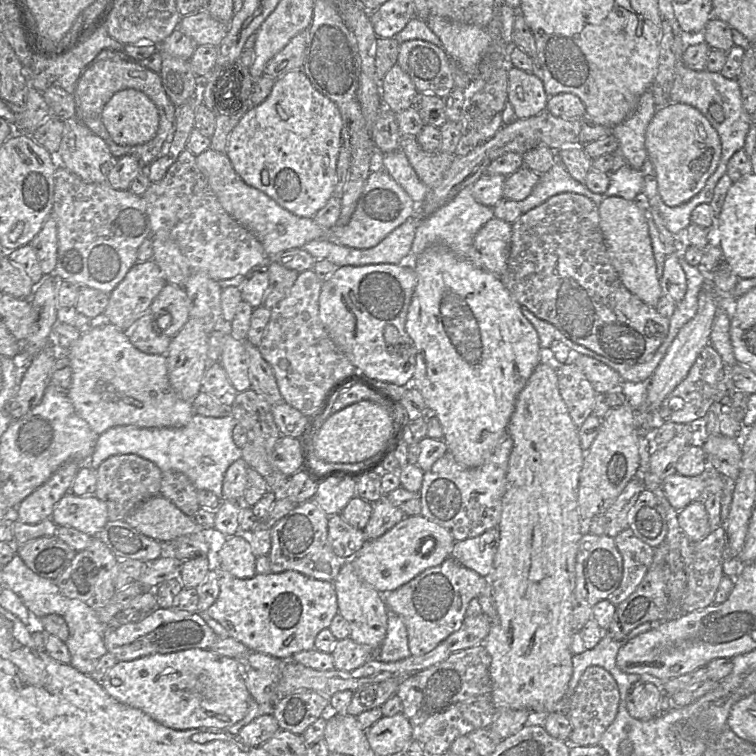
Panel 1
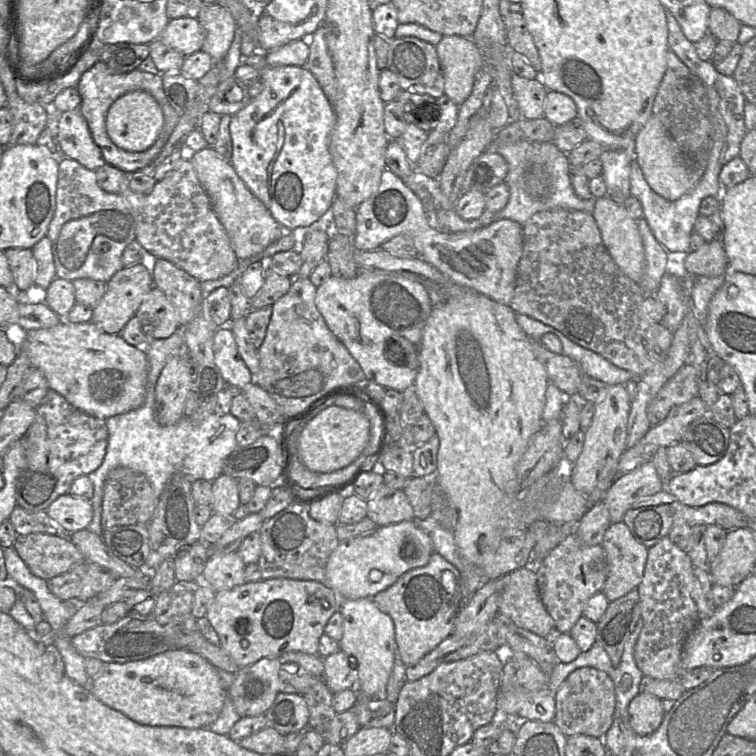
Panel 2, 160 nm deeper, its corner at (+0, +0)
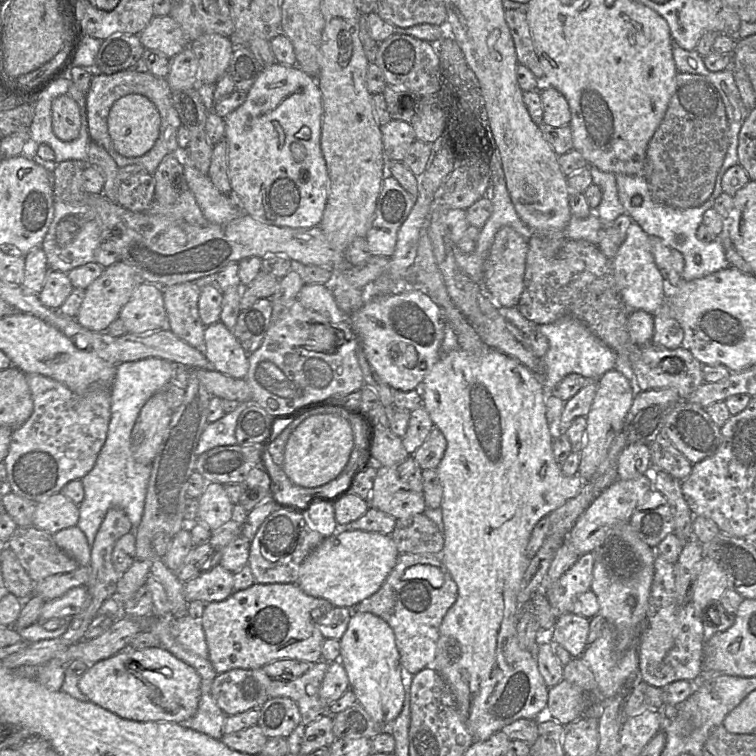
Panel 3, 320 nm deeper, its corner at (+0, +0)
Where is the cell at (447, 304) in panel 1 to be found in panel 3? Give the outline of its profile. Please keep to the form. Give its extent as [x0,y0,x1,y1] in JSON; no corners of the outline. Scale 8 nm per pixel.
[421,348,584,742]

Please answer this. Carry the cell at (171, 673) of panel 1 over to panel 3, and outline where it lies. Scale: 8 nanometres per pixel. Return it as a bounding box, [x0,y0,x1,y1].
[78,646,201,723]

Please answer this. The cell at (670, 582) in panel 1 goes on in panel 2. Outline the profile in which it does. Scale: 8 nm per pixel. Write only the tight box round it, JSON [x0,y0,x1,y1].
[596,589,641,666]

